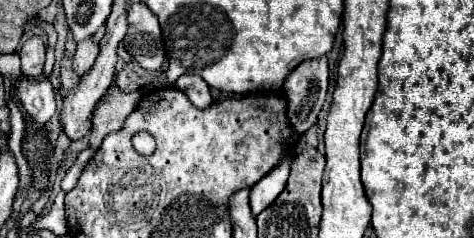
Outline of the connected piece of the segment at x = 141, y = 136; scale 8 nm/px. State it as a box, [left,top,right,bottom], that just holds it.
[132,132,156,155]

